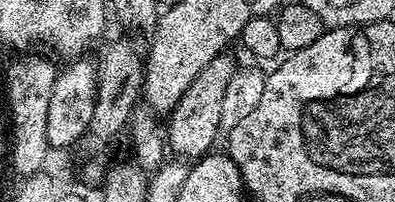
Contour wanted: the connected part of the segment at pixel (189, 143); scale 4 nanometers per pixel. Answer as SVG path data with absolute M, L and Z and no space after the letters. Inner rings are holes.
M222 52L191 80L191 88L183 92L183 96L175 104L175 108L167 115L169 127L164 127L164 137L170 151L173 150L178 159L196 160L204 158L206 154L214 149L213 141L219 137L221 125L221 113L223 112L223 92L231 81L231 76L238 70L239 62L229 55L229 52Z

